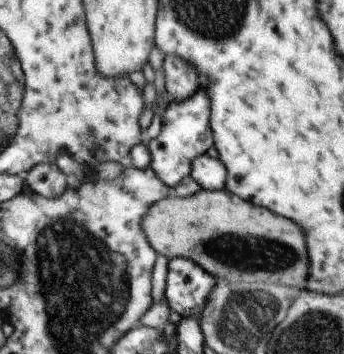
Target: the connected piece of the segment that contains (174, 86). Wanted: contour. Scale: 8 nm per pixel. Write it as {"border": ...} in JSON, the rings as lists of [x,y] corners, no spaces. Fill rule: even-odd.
{"border":[[[174,54],[164,55],[161,69],[164,71],[164,88],[168,99],[176,102],[190,96],[201,82],[196,70]]]}

